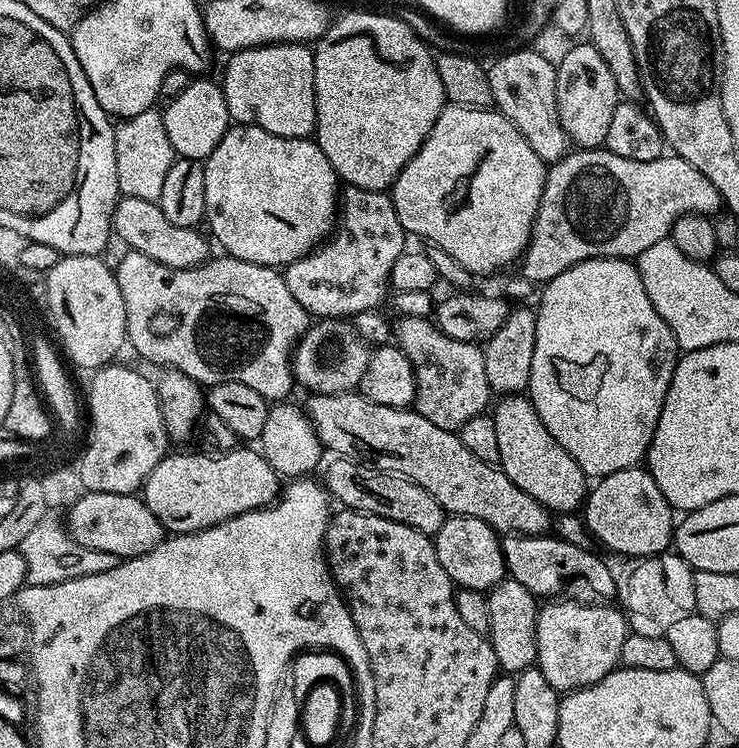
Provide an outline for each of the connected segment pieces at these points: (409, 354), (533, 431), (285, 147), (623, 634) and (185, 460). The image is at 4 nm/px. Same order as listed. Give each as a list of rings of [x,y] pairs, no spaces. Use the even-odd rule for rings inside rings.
[[[404,316],[395,321],[394,343],[412,363],[416,375],[414,410],[422,414],[422,418],[430,418],[430,422],[442,426],[442,430],[456,432],[470,418],[481,415],[489,407],[484,349],[479,343],[467,344],[450,338],[442,334],[431,319],[423,320],[420,316]]]
[[[504,394],[497,400],[500,401],[496,409],[494,404],[490,415],[498,434],[498,467],[506,474],[506,478],[510,478],[510,482],[514,482],[514,486],[526,490],[526,494],[547,508],[549,513],[575,513],[586,499],[590,488],[589,477],[585,476],[578,462],[574,462],[574,458],[562,450],[550,430],[546,430],[527,395]]]
[[[233,123],[226,130],[222,142],[218,142],[218,146],[214,146],[214,150],[208,155],[208,159],[203,161],[203,165],[204,173],[206,174],[206,210],[204,211],[206,228],[210,233],[211,239],[215,241],[215,243],[217,240],[217,242],[224,247],[221,249],[223,249],[227,255],[238,258],[239,260],[245,260],[246,262],[254,262],[258,266],[266,266],[267,268],[280,270],[294,263],[298,258],[302,258],[306,253],[311,252],[317,244],[323,244],[333,231],[338,219],[338,188],[336,192],[338,177],[330,166],[326,154],[322,154],[322,150],[316,144],[315,139],[282,138],[278,134],[270,134],[270,130],[262,130],[256,124]]]
[[[556,598],[539,609],[536,614],[536,663],[535,667],[546,674],[546,682],[554,686],[557,692],[567,694],[577,688],[585,688],[606,674],[616,671],[620,664],[622,642],[626,642],[630,631],[625,613],[619,607],[611,608],[608,602],[592,602],[596,604],[579,604],[576,600]]]
[[[237,446],[231,452],[215,454],[209,454],[207,451],[175,452],[163,456],[158,466],[150,470],[142,489],[142,499],[146,506],[150,506],[154,518],[158,518],[160,525],[169,533],[197,532],[218,522],[226,522],[231,516],[247,512],[249,508],[262,508],[266,504],[271,504],[281,491],[281,477],[276,475],[270,462],[266,462],[266,458],[261,456],[255,447]]]

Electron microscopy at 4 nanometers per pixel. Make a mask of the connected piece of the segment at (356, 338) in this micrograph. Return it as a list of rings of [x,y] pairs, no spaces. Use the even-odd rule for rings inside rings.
[[[320,318],[304,331],[296,350],[292,354],[292,374],[297,385],[309,388],[309,393],[338,394],[353,391],[359,385],[366,368],[370,346],[354,330],[354,326],[344,318]]]

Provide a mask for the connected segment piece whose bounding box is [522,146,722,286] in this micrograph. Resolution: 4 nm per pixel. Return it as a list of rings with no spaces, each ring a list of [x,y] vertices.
[[[603,146],[569,151],[548,168],[532,236],[522,257],[522,275],[533,285],[543,286],[583,260],[603,256],[635,258],[642,250],[654,246],[654,242],[669,239],[674,222],[686,213],[712,216],[721,208],[720,195],[710,178],[678,155],[665,154],[650,162],[634,162],[634,158],[618,158],[618,154]]]

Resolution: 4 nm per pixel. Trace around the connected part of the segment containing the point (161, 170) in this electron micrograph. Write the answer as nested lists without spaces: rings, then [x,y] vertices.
[[[151,108],[123,119],[115,129],[115,158],[121,195],[159,201],[166,173],[176,159],[166,135],[163,115]]]

